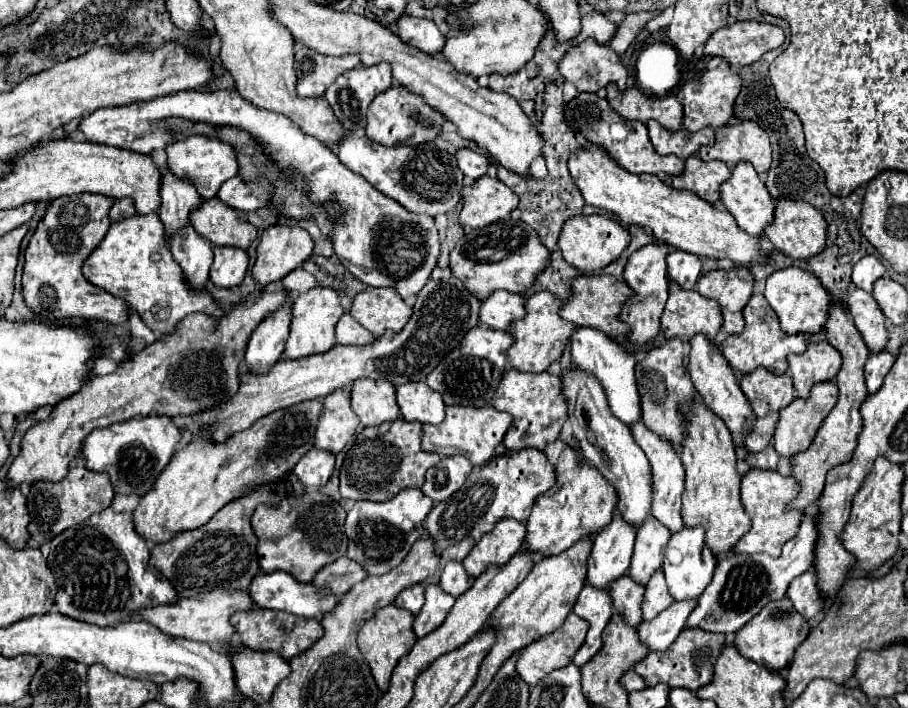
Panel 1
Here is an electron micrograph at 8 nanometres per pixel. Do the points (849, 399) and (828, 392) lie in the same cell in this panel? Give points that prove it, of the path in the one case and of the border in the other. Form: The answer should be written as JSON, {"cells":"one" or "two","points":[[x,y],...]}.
{"cells":"two","points":[[790,460],[792,455],[809,449],[824,419],[836,406],[839,389],[835,380]]}

